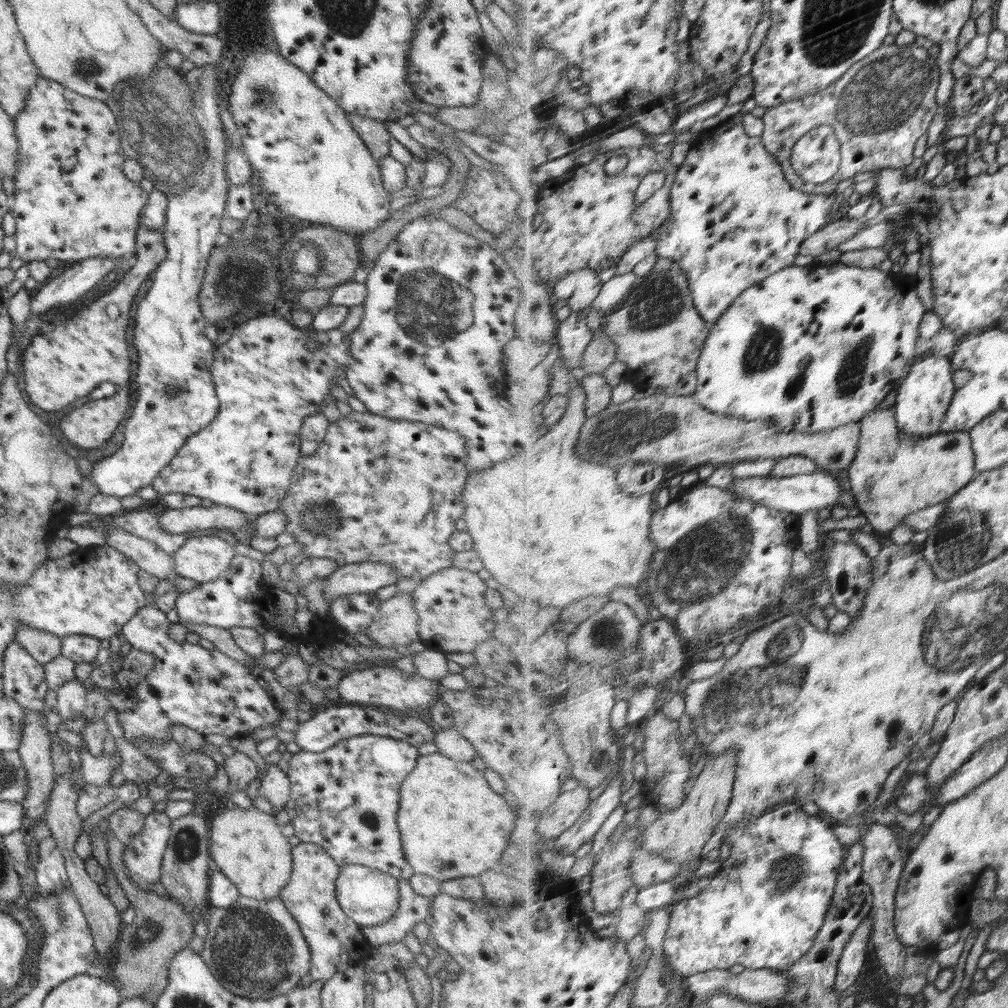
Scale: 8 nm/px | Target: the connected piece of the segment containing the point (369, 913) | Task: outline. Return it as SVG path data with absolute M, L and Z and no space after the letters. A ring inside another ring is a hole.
M360 864L340 867L339 875L335 880L335 893L340 908L348 915L348 918L361 927L384 925L398 910L400 893L397 880L385 872Z

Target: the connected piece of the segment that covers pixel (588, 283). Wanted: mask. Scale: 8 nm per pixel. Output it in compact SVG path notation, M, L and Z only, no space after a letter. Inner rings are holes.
M580 270L553 284L553 299L562 311L582 311L593 306L604 285L597 270Z

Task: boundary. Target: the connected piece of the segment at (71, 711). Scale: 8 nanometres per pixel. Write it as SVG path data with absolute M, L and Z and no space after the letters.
M73 678L70 682L65 682L57 690L57 702L55 708L64 721L76 719L83 715L86 706L87 690L84 682Z

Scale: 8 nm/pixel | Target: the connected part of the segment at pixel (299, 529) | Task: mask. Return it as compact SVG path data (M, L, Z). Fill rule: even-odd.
M352 411L350 415L341 416L334 423L326 423L327 433L314 454L302 454L294 467L290 488L280 503L279 510L287 518L285 532L294 535L295 542L304 544L302 553L311 558L329 558L339 567L361 563L379 562L389 564L397 572L398 580L412 578L416 582L428 579L435 572L448 568L453 564L455 551L449 545L449 538L456 531L456 520L464 514L462 502L462 489L467 479L467 440L460 433L437 427L435 424L410 422L405 420L391 419L372 413L360 413Z

